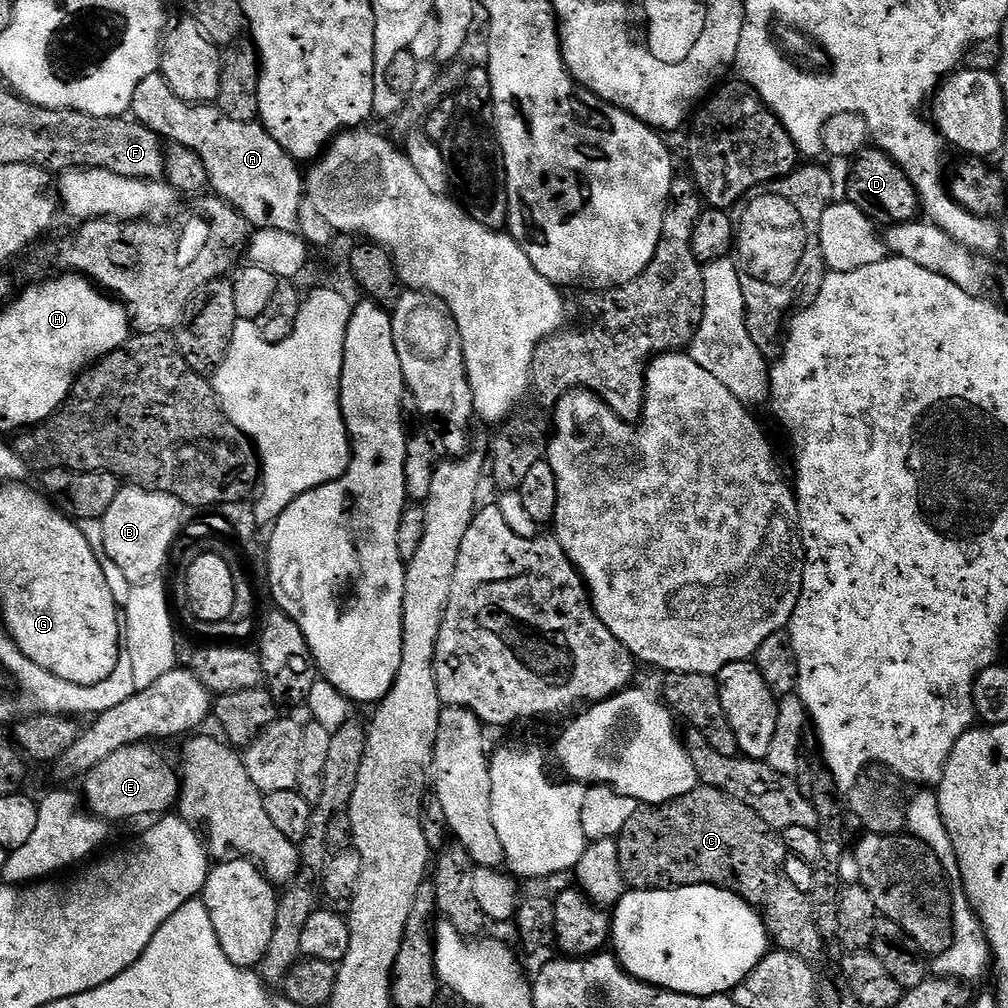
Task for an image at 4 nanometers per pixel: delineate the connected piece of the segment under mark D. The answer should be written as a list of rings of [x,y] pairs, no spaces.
[[[869,146],[850,160],[850,178],[846,182],[847,203],[858,206],[874,222],[888,220],[889,225],[909,224],[921,215],[922,205],[912,187],[904,177],[904,171],[882,151]]]

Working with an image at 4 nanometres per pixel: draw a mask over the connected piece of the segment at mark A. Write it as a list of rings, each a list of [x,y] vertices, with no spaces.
[[[159,71],[138,82],[130,112],[155,136],[190,146],[202,158],[202,166],[206,166],[211,191],[235,212],[240,212],[253,229],[299,233],[299,206],[306,200],[302,168],[270,138],[263,124],[234,122],[234,118],[226,118],[226,114],[211,104],[191,104],[178,98]]]

